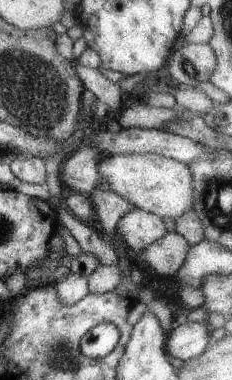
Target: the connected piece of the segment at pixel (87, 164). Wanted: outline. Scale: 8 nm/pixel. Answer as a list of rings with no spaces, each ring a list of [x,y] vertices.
[[[82,147],[68,155],[59,167],[63,187],[87,195],[100,188],[101,175],[97,170],[101,155],[97,148]]]

